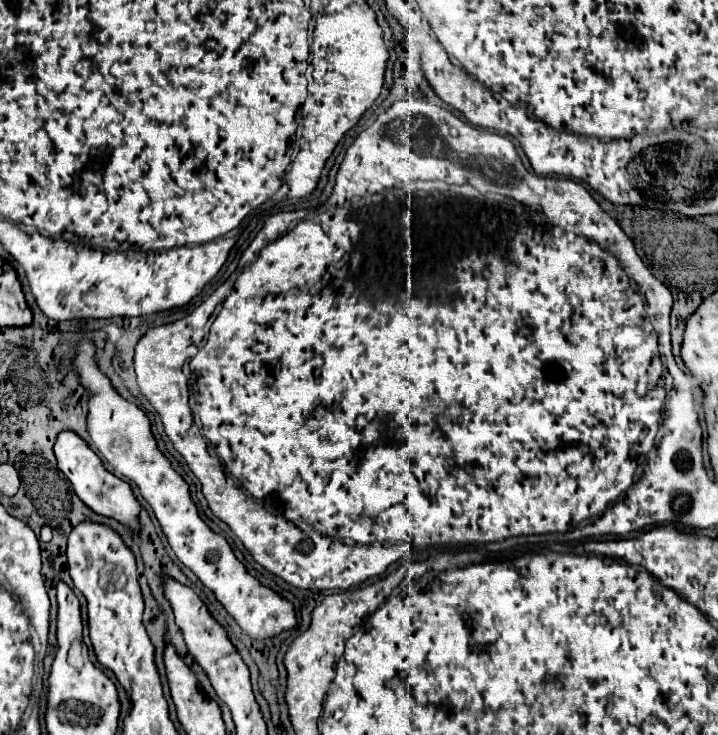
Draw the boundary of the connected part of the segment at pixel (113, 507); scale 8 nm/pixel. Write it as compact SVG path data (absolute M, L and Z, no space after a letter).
M65 430L57 436L57 442L55 442L55 456L57 456L57 464L59 464L59 470L69 478L69 482L73 484L73 490L75 494L91 508L95 510L97 514L103 514L103 516L109 516L109 518L115 518L119 522L123 522L125 526L129 526L133 530L133 534L137 534L139 530L139 502L135 500L129 484L121 478L117 478L115 474L107 472L101 458L87 446L87 442L71 432L71 430Z

